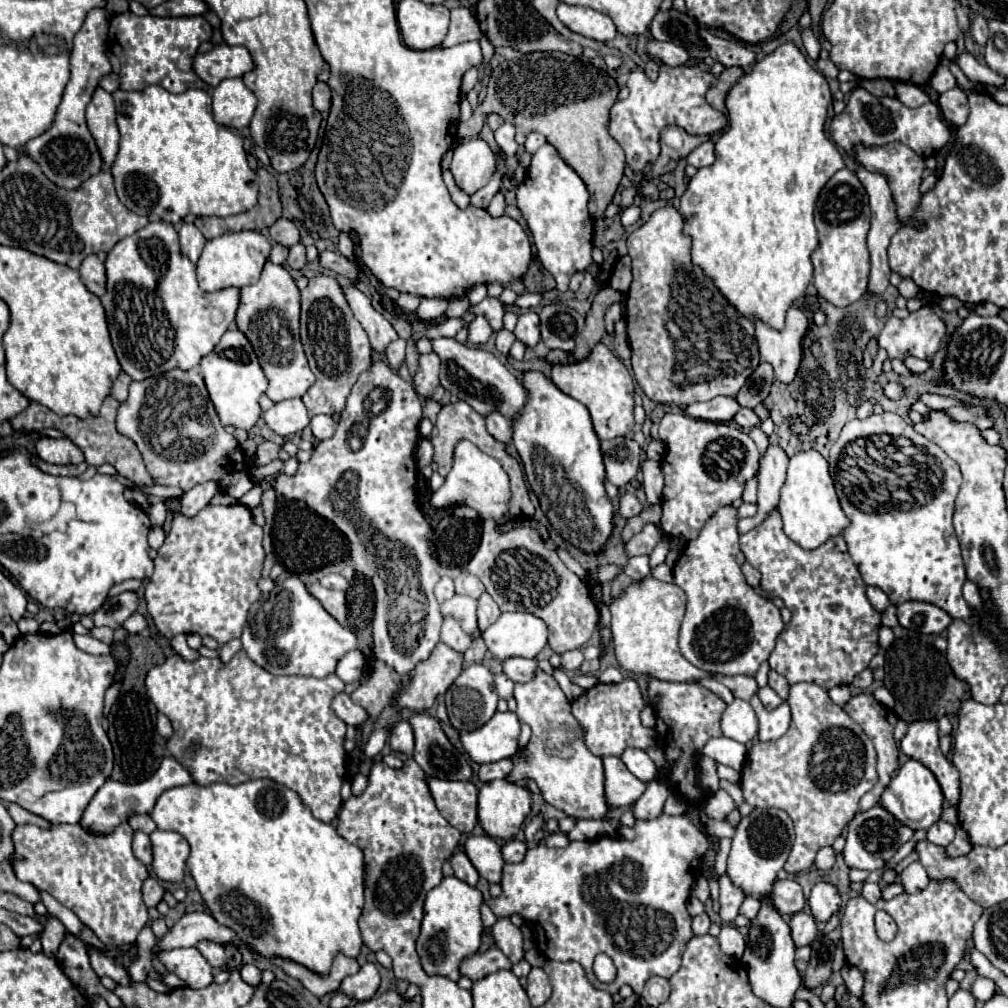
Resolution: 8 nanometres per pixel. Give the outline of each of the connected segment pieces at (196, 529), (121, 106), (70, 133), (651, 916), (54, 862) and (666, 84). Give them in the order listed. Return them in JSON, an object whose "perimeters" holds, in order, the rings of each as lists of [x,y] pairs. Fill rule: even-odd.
{"perimeters":[[[[209,504],[193,518],[175,512],[171,530],[165,536],[165,542],[155,558],[155,572],[151,580],[145,584],[147,612],[153,618],[157,630],[165,638],[171,638],[175,634],[211,636],[217,640],[219,646],[227,644],[233,638],[241,638],[249,606],[261,596],[261,590],[257,588],[265,560],[265,550],[261,546],[261,540],[263,540],[263,528],[253,522],[251,510],[243,504],[233,504],[233,506]]],[[[147,86],[141,92],[117,90],[113,92],[113,102],[121,142],[111,174],[119,200],[131,212],[177,224],[187,214],[233,216],[247,212],[257,204],[257,176],[247,164],[243,140],[237,130],[225,128],[213,120],[211,96],[205,90],[189,88],[181,94],[171,94],[161,86]]],[[[93,8],[81,26],[81,30],[75,36],[75,46],[71,52],[71,80],[63,92],[63,100],[57,108],[55,120],[47,132],[41,136],[29,140],[25,144],[27,154],[37,160],[43,174],[55,182],[61,188],[79,188],[81,182],[101,172],[101,156],[97,150],[97,144],[85,124],[85,106],[91,102],[91,96],[95,92],[97,82],[111,72],[111,64],[107,56],[103,54],[105,40],[107,40],[107,28],[109,28],[111,14],[105,8]]],[[[661,814],[655,820],[637,820],[635,838],[611,838],[603,836],[597,840],[571,842],[565,848],[549,848],[537,844],[529,848],[527,856],[519,864],[505,864],[501,874],[501,896],[491,898],[487,904],[495,916],[519,914],[537,930],[537,944],[545,958],[569,962],[575,960],[583,966],[587,980],[605,992],[619,992],[623,984],[629,984],[635,994],[643,992],[643,984],[653,976],[671,978],[681,964],[681,954],[691,940],[691,916],[687,912],[687,898],[691,886],[701,876],[701,860],[709,848],[707,836],[691,822],[685,814],[667,816]],[[615,900],[627,900],[635,908],[621,910],[619,914],[611,908]],[[605,952],[617,966],[617,980],[603,984],[595,978],[591,964],[593,958]]],[[[127,822],[119,824],[115,832],[95,836],[85,832],[79,824],[57,824],[51,830],[37,826],[17,826],[13,832],[15,842],[15,874],[23,882],[31,882],[37,890],[49,892],[63,906],[73,910],[77,918],[95,932],[105,946],[129,946],[135,942],[141,928],[149,922],[147,906],[141,898],[141,884],[149,876],[147,868],[131,852],[133,830]]],[[[661,64],[659,78],[655,82],[647,80],[643,70],[635,70],[635,72],[629,74],[629,80],[627,80],[629,98],[621,100],[621,102],[615,102],[615,106],[611,108],[609,132],[621,144],[621,148],[625,150],[627,164],[629,164],[629,168],[633,172],[643,172],[649,164],[653,164],[657,160],[657,156],[659,156],[659,132],[667,124],[677,124],[677,126],[685,128],[689,134],[713,134],[713,132],[725,128],[725,124],[727,124],[725,116],[705,102],[705,92],[707,92],[707,88],[713,82],[715,82],[715,76],[709,74],[709,72],[699,70],[697,66],[675,66],[675,68],[669,68],[669,66]]]]}

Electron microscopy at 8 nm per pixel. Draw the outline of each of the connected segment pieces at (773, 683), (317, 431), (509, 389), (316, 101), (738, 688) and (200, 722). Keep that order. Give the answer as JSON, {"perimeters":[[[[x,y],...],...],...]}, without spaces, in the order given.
{"perimeters":[[[[769,670],[769,686],[771,686],[783,700],[789,696],[789,682],[787,682],[781,674],[777,674],[775,670]]],[[[325,414],[315,416],[311,420],[311,430],[313,430],[313,434],[315,434],[317,440],[331,438],[335,434],[335,426],[337,426],[337,422],[331,416],[325,416]]],[[[437,338],[433,340],[433,350],[441,358],[441,370],[439,380],[445,390],[449,390],[459,400],[467,402],[471,408],[475,408],[481,416],[487,416],[489,412],[497,410],[507,420],[511,420],[525,404],[527,392],[519,384],[519,380],[491,354],[485,350],[469,348],[455,338]]],[[[317,82],[313,88],[313,108],[319,112],[329,112],[331,108],[331,92],[325,82]]],[[[713,676],[713,678],[717,678],[719,682],[723,682],[731,692],[733,692],[733,696],[735,698],[739,698],[739,700],[751,700],[751,696],[757,692],[757,682],[755,682],[755,678],[751,678],[751,676]]],[[[243,650],[237,652],[229,664],[221,664],[219,658],[185,662],[173,654],[147,672],[145,686],[155,708],[173,724],[173,736],[167,742],[169,752],[189,768],[197,784],[239,784],[251,778],[271,778],[295,790],[315,818],[323,822],[333,822],[337,818],[341,808],[339,790],[345,778],[348,755],[343,750],[345,724],[331,710],[331,698],[345,688],[335,674],[321,680],[305,676],[273,676],[249,660]]]]}

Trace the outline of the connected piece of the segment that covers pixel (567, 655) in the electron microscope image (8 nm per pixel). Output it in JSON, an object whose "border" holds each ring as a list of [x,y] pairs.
{"border":[[[579,648],[561,654],[561,668],[563,668],[563,670],[567,670],[567,672],[577,672],[581,664],[583,664],[583,652],[581,652]]]}

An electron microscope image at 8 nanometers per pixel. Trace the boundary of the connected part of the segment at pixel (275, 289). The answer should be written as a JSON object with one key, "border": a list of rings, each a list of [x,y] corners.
{"border":[[[267,262],[259,282],[245,286],[239,292],[241,298],[239,298],[237,318],[235,318],[237,330],[241,330],[247,336],[247,340],[251,340],[251,346],[255,348],[259,364],[269,380],[267,396],[273,402],[281,402],[287,398],[301,398],[315,382],[315,376],[309,370],[299,340],[301,294],[295,280],[283,266],[275,266],[273,262]]]}

